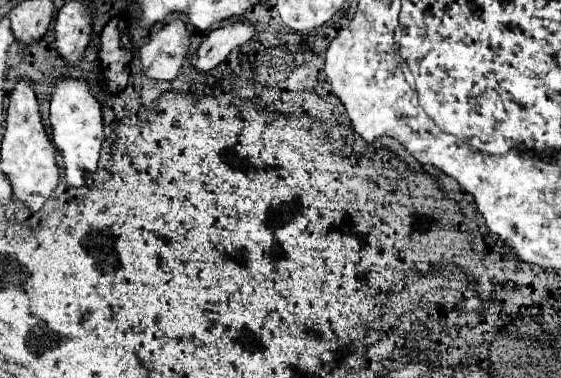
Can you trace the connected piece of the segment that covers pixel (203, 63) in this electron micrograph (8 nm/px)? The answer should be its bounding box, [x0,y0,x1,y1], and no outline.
[194,21,256,71]

